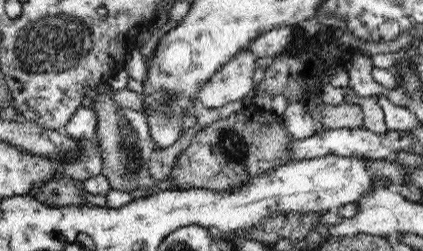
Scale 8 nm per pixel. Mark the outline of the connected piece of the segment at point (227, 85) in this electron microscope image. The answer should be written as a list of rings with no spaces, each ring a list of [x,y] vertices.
[[[251,47],[237,53],[207,84],[201,86],[199,102],[207,108],[221,108],[245,96],[252,96],[257,59]]]

